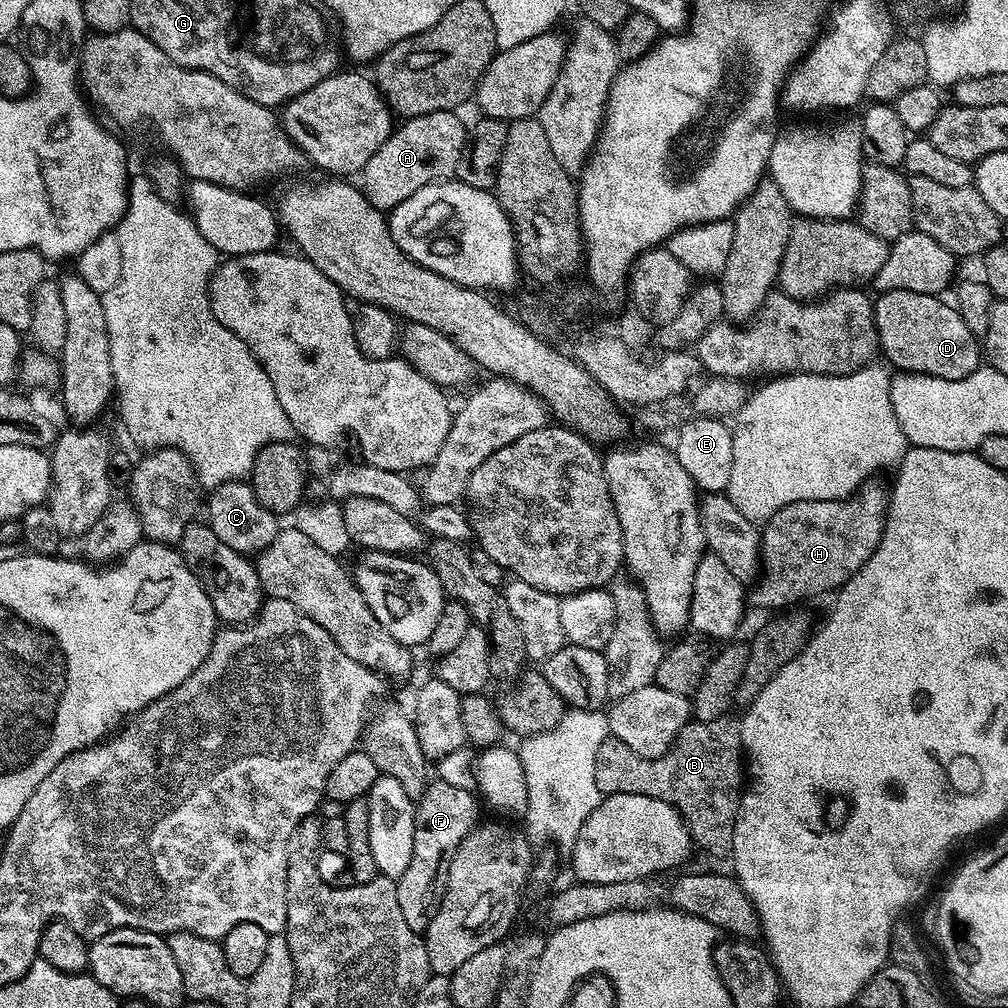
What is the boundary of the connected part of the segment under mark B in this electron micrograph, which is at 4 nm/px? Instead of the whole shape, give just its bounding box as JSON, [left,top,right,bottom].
[594,718,745,857]

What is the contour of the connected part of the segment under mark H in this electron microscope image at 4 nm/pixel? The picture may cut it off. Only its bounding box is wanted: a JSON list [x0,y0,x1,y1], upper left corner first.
[751,482,890,610]

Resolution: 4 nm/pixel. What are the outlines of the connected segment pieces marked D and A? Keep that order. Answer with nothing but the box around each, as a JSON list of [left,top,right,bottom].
[[875,290,982,379],[362,111,466,210]]

